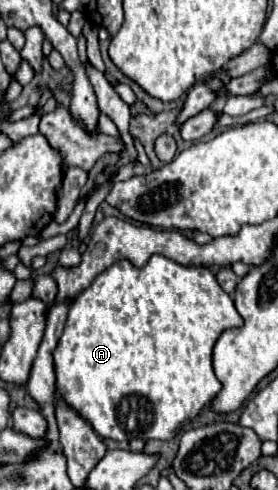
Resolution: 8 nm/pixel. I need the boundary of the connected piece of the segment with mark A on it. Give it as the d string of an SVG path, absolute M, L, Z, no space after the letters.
M152 255L144 267L134 267L130 261L122 259L122 261L114 263L112 267L108 267L104 273L100 273L92 281L92 285L88 289L84 289L70 305L64 333L56 345L56 351L52 353L54 367L56 367L56 391L58 391L58 395L64 395L64 401L72 403L72 407L76 407L76 411L80 411L80 415L84 415L84 419L88 419L88 423L92 423L92 429L102 439L114 439L114 441L130 441L132 437L146 439L146 441L148 439L170 439L170 437L174 437L176 429L184 421L196 417L200 413L200 409L206 407L210 403L210 399L214 399L214 395L220 391L220 381L216 379L214 369L212 369L212 347L222 331L242 327L242 323L244 321L236 313L234 301L230 299L228 293L224 293L220 289L216 277L206 267L182 267L182 265L166 259L164 255Z

